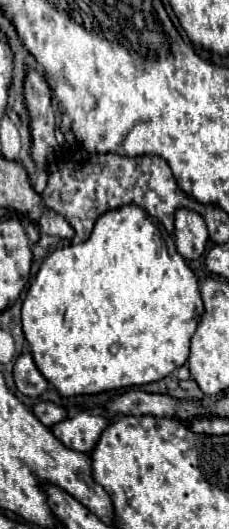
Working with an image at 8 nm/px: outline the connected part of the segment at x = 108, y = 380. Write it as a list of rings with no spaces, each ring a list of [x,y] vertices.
[[[139,205],[107,211],[83,243],[55,249],[35,275],[23,301],[23,333],[43,377],[61,397],[147,385],[179,369],[189,357],[189,341],[201,321],[199,283],[177,253],[173,237]]]

